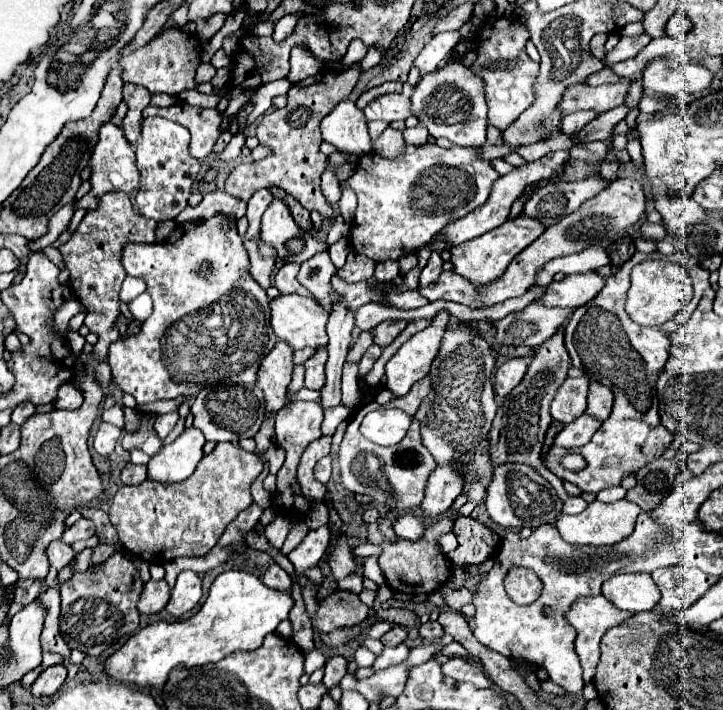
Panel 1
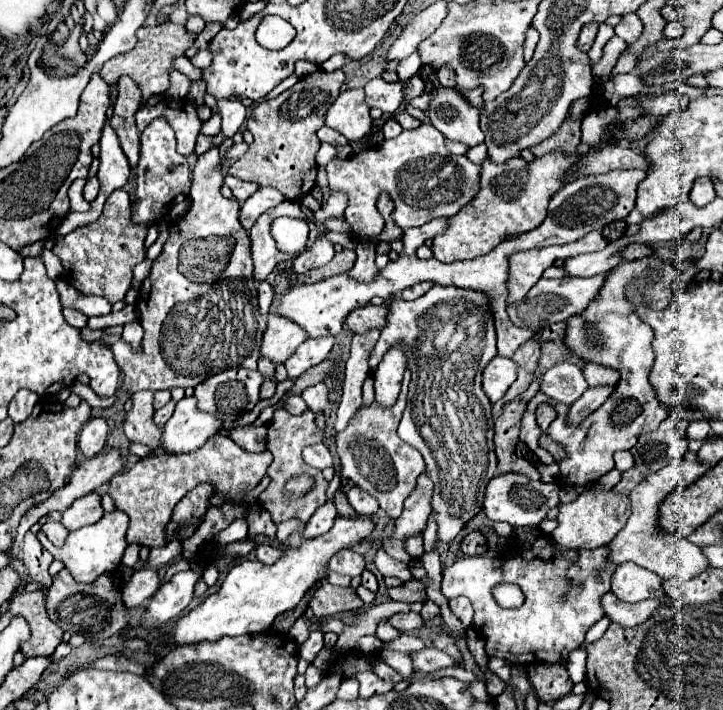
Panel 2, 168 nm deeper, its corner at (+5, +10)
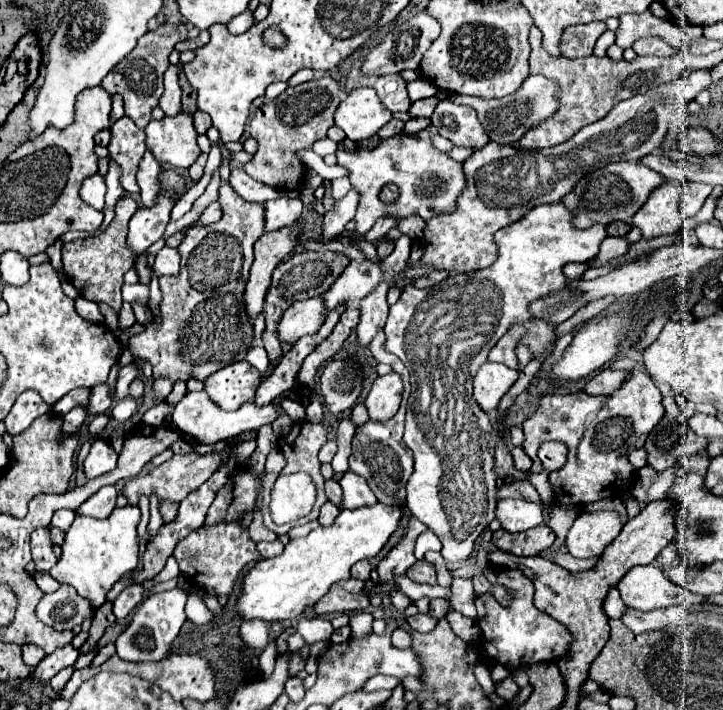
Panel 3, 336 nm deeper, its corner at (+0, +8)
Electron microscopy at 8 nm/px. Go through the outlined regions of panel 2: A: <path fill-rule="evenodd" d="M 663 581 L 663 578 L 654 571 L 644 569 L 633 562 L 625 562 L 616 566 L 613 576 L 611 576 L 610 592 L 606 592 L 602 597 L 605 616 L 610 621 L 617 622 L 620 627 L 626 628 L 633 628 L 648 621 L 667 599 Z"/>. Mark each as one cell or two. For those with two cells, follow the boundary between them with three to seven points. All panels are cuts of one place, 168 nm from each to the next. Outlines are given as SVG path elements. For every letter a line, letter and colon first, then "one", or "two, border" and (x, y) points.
A: two, border (610, 592), (620, 600), (629, 603), (648, 598), (659, 598), (662, 601)

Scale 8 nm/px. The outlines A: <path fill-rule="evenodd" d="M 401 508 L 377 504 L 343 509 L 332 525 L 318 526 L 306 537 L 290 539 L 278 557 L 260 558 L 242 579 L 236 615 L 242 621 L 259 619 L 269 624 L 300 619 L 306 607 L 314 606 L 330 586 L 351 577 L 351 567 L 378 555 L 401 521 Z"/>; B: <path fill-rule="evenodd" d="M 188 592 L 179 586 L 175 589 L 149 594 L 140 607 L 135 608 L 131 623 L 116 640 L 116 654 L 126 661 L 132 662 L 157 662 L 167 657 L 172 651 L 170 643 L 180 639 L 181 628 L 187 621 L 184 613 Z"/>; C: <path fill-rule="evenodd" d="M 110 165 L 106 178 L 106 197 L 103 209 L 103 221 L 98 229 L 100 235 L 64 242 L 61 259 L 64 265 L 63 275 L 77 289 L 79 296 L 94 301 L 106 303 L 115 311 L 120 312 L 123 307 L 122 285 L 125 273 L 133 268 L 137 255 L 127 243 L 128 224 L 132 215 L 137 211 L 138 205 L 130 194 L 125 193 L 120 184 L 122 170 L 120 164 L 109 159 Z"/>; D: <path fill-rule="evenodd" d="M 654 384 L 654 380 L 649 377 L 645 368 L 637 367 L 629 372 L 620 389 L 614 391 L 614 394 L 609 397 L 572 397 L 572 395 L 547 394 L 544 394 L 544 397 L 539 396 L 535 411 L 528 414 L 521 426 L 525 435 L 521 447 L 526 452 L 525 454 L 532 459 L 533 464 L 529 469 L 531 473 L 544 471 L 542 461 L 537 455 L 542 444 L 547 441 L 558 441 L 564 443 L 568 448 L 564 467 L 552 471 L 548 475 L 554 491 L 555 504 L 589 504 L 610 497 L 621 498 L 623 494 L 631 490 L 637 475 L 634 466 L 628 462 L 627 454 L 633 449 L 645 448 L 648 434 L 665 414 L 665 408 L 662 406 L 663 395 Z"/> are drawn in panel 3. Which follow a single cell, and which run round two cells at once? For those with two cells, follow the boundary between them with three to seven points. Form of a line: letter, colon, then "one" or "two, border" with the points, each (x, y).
A: one
B: one
C: two, border (126, 193), (114, 205), (114, 215), (106, 228), (100, 233)
D: one

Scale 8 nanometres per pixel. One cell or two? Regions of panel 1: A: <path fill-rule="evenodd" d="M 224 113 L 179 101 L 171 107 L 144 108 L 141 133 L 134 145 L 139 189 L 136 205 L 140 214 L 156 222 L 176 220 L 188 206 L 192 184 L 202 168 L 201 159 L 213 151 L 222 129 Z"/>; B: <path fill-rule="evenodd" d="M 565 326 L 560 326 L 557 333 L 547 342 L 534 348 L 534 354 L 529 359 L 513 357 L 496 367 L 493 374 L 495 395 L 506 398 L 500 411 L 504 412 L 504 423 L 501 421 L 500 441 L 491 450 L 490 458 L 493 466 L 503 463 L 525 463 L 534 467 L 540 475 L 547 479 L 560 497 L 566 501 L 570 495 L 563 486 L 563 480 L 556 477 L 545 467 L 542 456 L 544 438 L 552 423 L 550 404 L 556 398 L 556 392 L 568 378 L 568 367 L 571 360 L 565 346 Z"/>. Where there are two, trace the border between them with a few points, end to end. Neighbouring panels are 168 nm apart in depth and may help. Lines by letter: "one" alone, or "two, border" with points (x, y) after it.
A: two, border (143, 118), (156, 115), (178, 122), (190, 136), (189, 152), (199, 160)
B: two, border (528, 361), (523, 376), (506, 397)

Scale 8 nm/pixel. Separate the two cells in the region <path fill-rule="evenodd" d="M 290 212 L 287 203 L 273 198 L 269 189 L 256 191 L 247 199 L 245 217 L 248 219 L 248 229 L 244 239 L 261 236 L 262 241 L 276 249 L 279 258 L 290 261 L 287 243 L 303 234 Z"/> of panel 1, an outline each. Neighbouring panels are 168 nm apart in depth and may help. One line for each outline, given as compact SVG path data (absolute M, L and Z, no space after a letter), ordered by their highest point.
M260 189L247 199L245 217L248 219L248 229L244 239L254 239L259 236L262 215L271 201L273 201L273 196L269 189Z
M273 198L262 215L259 232L261 240L271 244L279 258L288 259L288 261L291 255L287 247L288 241L303 234L290 212L290 207L285 201Z

